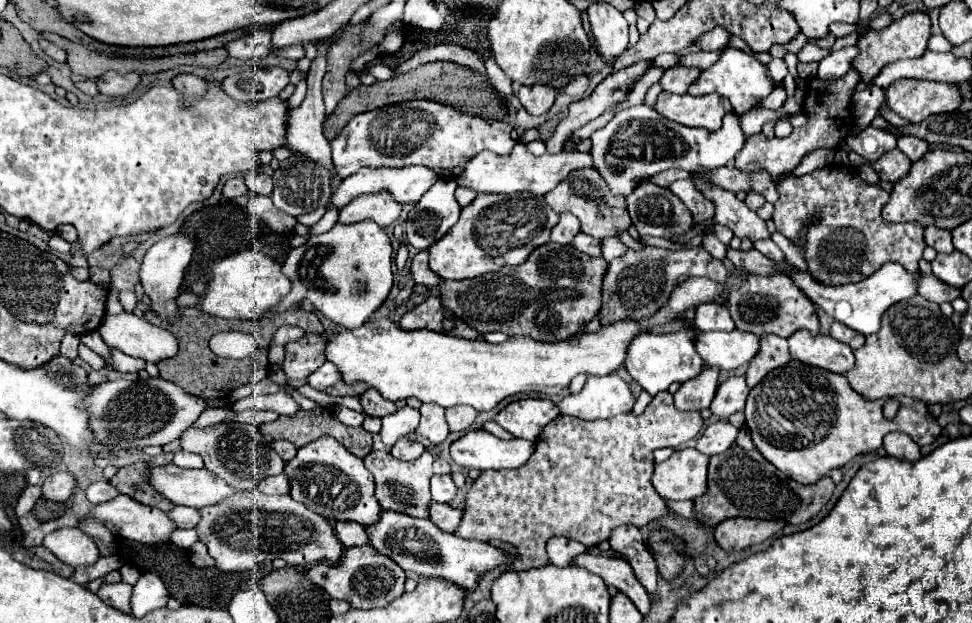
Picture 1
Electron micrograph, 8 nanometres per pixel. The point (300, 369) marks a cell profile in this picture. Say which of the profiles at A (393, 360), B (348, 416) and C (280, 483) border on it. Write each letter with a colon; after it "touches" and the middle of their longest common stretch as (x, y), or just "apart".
A: touches (324, 349)
B: apart
C: apart

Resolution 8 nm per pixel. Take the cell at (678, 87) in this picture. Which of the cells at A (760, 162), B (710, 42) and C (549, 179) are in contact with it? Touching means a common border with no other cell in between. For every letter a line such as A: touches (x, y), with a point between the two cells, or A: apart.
A: apart
B: apart
C: apart

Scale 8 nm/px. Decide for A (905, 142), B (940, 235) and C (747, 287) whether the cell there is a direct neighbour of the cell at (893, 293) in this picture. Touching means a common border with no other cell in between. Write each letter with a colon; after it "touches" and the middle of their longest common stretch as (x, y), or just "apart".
A: apart
B: apart
C: touches (801, 290)

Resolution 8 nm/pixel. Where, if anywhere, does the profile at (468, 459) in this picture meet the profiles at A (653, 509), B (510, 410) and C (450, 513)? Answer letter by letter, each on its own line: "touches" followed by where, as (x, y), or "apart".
A: touches (512, 468)
B: touches (524, 439)
C: apart

